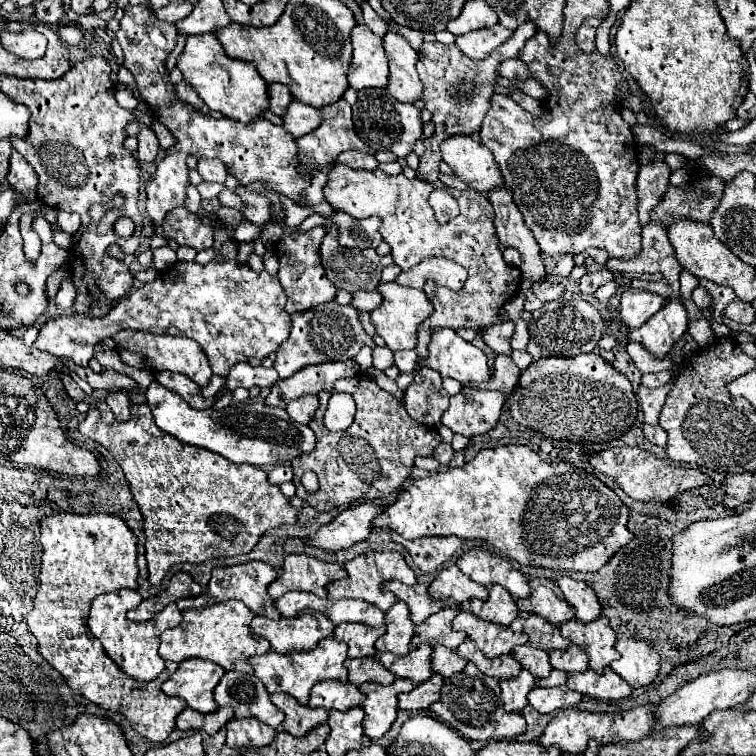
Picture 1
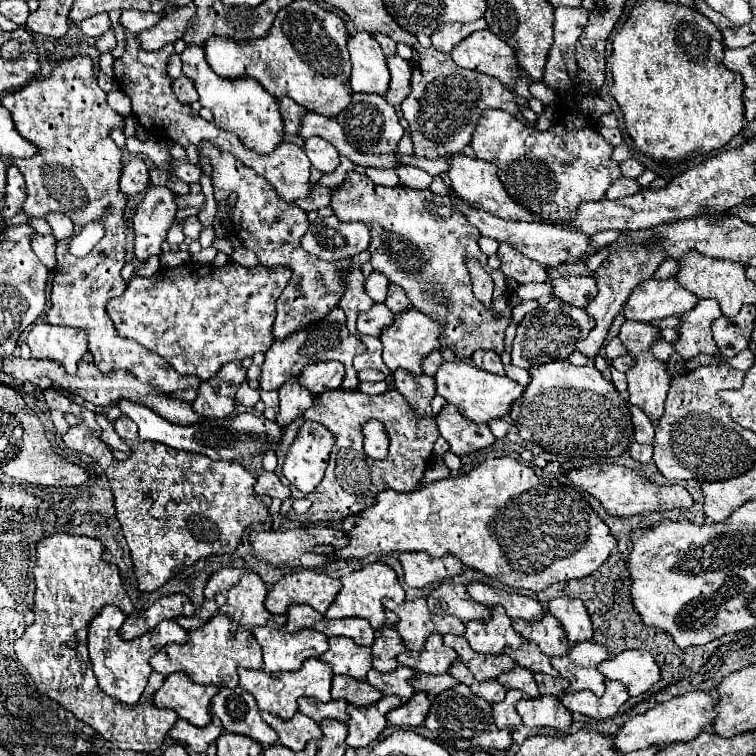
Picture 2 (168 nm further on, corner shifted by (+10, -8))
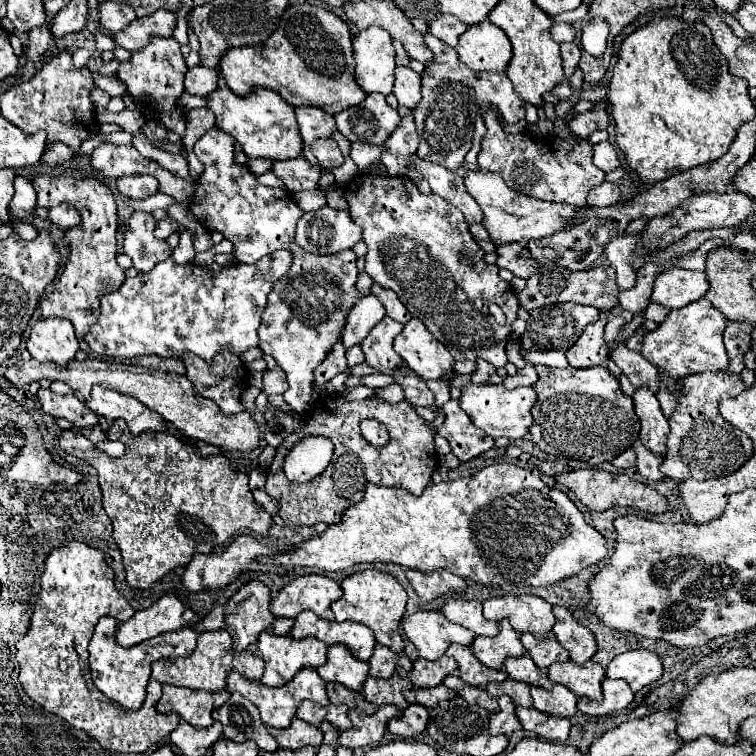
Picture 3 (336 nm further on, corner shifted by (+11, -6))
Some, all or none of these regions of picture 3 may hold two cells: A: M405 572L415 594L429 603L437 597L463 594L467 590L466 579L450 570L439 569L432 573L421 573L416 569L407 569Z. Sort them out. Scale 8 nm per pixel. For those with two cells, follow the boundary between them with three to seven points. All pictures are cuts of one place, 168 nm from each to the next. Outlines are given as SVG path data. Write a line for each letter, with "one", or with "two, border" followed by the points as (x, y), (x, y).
A: one

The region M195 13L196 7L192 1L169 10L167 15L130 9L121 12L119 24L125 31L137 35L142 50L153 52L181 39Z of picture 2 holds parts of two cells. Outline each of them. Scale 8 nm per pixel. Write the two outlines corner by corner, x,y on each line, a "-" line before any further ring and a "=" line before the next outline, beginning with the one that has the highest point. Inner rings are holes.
192,1
185,6
169,10
167,15
162,15
157,24
137,35
142,50
153,52
163,48
166,44
177,42
182,38
189,20
194,18
195,13
196,7
=
134,9
125,10
119,16
119,24
125,31
132,32
133,35
139,35
140,32
148,30
159,22
162,15
154,15
151,12
143,12

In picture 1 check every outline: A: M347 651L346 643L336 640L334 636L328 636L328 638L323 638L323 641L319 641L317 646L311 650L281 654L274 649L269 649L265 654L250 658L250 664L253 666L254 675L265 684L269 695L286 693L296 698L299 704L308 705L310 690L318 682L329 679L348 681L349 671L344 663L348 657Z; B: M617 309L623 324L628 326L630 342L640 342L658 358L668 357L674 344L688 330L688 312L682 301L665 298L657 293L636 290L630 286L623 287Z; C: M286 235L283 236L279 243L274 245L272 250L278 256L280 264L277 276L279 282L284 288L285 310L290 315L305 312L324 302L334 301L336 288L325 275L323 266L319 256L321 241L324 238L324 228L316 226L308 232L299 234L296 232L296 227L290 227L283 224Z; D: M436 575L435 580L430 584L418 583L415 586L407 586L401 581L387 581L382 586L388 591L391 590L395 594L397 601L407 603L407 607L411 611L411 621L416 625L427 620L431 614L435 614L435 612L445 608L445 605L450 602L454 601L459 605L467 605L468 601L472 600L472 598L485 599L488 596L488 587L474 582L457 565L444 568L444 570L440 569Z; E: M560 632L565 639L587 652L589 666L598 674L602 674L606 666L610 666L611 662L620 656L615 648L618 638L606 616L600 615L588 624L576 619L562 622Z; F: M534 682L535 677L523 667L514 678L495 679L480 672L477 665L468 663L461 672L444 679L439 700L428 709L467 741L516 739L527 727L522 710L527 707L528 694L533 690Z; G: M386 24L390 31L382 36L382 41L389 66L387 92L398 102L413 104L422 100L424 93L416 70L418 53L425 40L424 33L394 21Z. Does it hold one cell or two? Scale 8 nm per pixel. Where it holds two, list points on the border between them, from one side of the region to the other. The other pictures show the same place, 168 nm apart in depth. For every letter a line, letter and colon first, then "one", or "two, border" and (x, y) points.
A: one
B: two, border (667, 298), (662, 306), (640, 325), (628, 329)
C: one
D: two, border (429, 584), (427, 588), (428, 593), (437, 599), (443, 599), (447, 603)
E: one
F: two, border (500, 679), (499, 697), (502, 705), (507, 711), (521, 712)
G: two, border (390, 31), (396, 31), (417, 53)

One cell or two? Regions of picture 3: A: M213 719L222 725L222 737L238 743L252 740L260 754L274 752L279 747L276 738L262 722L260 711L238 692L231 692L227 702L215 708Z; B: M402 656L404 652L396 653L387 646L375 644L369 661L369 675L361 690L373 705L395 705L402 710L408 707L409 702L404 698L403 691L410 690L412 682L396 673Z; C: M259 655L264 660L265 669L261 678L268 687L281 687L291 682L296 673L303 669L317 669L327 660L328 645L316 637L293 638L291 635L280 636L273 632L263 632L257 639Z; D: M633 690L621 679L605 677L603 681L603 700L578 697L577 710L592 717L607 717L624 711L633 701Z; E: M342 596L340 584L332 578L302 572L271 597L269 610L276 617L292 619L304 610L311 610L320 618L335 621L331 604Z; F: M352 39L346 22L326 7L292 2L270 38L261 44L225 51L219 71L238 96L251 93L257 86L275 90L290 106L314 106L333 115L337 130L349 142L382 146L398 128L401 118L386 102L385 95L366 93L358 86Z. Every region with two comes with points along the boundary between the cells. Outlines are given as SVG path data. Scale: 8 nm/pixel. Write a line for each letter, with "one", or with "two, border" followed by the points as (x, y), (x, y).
A: one
B: two, border (395, 673), (386, 678), (369, 675)
C: one
D: one
E: one
F: two, border (367, 93), (354, 105), (332, 114)

